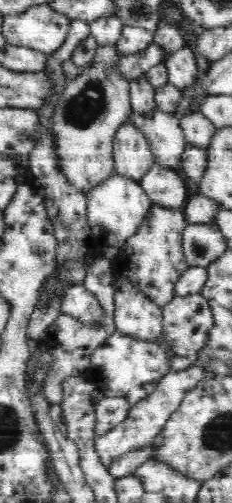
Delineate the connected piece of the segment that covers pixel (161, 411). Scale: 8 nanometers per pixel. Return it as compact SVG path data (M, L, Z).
M195 366L184 369L184 371L171 370L164 375L152 393L147 394L145 398L138 400L136 405L130 407L125 420L115 425L108 433L95 437L95 450L102 464L109 468L115 460L122 456L130 452L140 452L153 445L154 438L162 431L171 413L174 413L174 410L182 403L184 396L206 379L208 379L207 372Z

